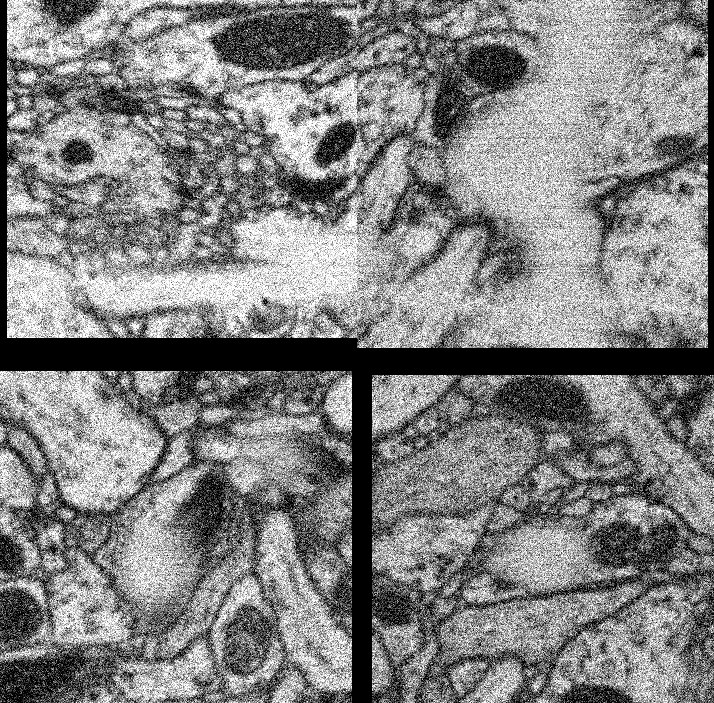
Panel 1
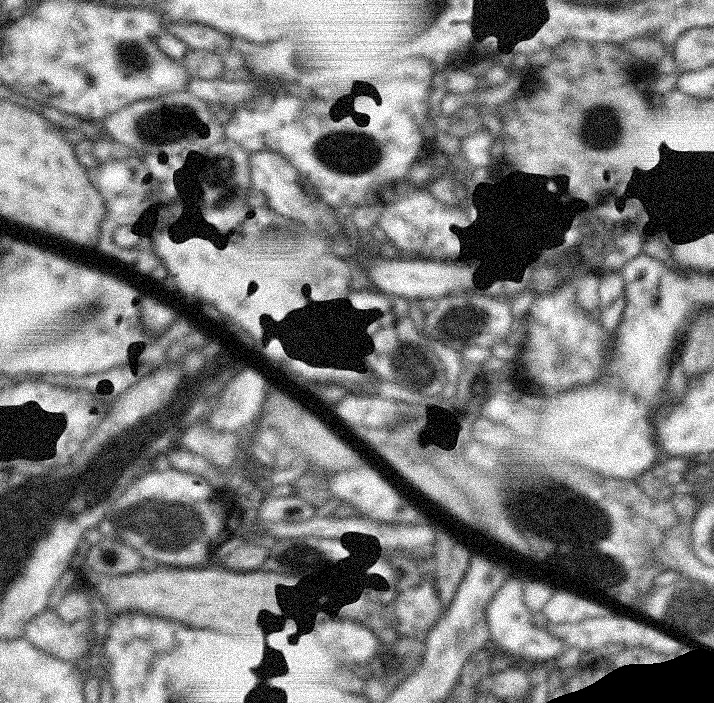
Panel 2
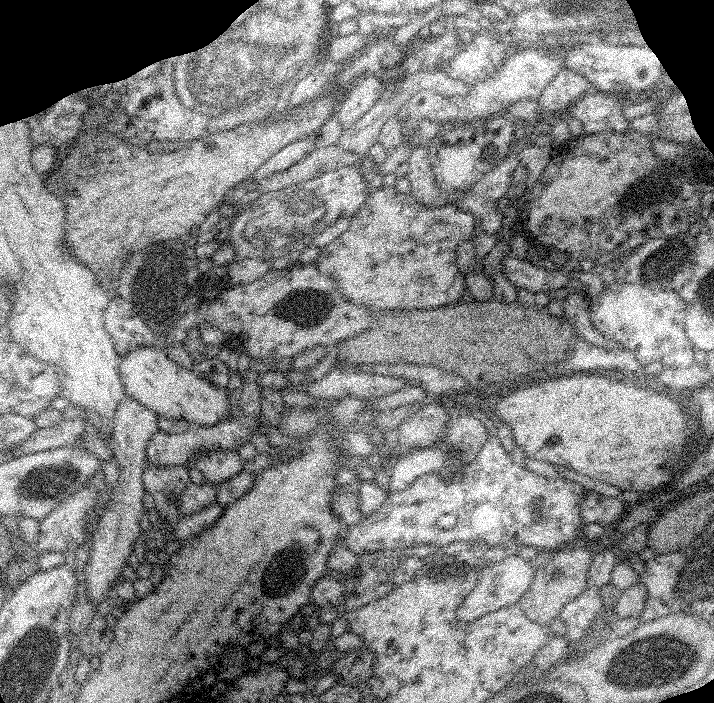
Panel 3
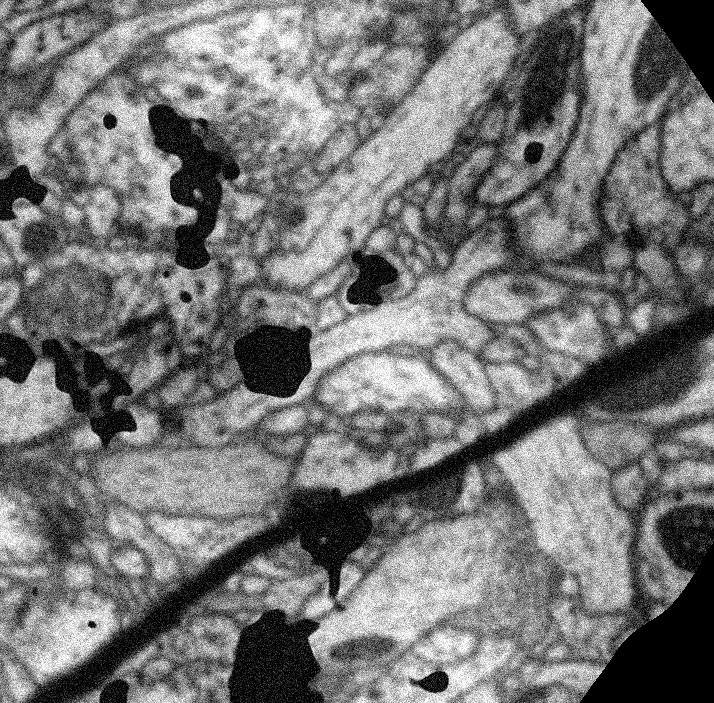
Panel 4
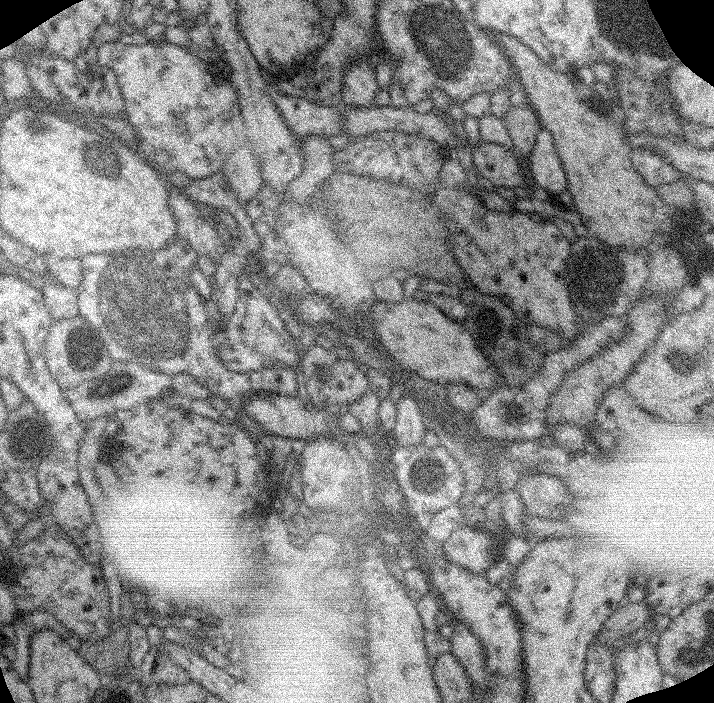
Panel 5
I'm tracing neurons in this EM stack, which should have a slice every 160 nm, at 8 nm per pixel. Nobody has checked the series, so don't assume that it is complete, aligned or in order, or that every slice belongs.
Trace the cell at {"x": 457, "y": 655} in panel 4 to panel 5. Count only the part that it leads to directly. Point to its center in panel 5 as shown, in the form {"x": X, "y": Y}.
{"x": 655, "y": 171}

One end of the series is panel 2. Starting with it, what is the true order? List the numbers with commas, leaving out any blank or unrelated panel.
2, 1, 5, 4, 3

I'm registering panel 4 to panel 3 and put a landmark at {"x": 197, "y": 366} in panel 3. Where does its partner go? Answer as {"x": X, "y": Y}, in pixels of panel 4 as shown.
{"x": 396, "y": 414}

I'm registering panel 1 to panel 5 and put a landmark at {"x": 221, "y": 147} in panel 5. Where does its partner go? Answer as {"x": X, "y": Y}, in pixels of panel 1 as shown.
{"x": 616, "y": 259}

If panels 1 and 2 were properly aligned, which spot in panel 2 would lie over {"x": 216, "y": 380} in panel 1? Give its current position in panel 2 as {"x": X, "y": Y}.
{"x": 505, "y": 354}

